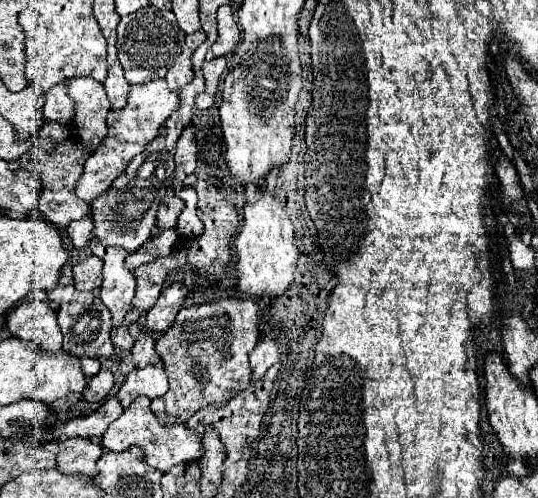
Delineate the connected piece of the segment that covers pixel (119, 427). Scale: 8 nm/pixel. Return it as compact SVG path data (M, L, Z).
M143 395L139 399L135 399L135 403L131 403L131 407L127 407L123 411L123 415L107 427L107 431L103 433L101 439L109 451L127 451L131 445L143 447L145 449L145 463L149 463L151 467L155 467L163 473L169 471L173 465L197 461L203 455L201 437L195 435L191 429L187 429L187 425L183 425L183 423L171 425L171 427L161 427L157 423L153 411L149 409L149 399Z

